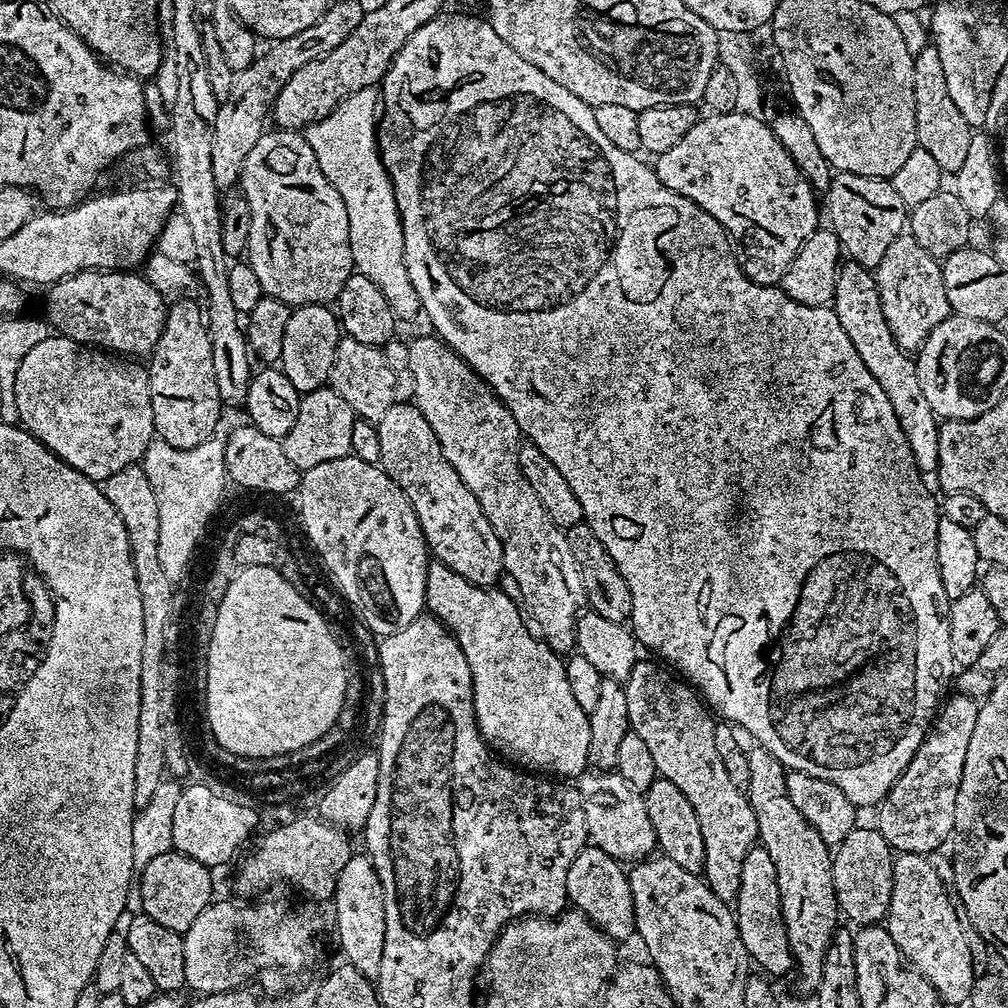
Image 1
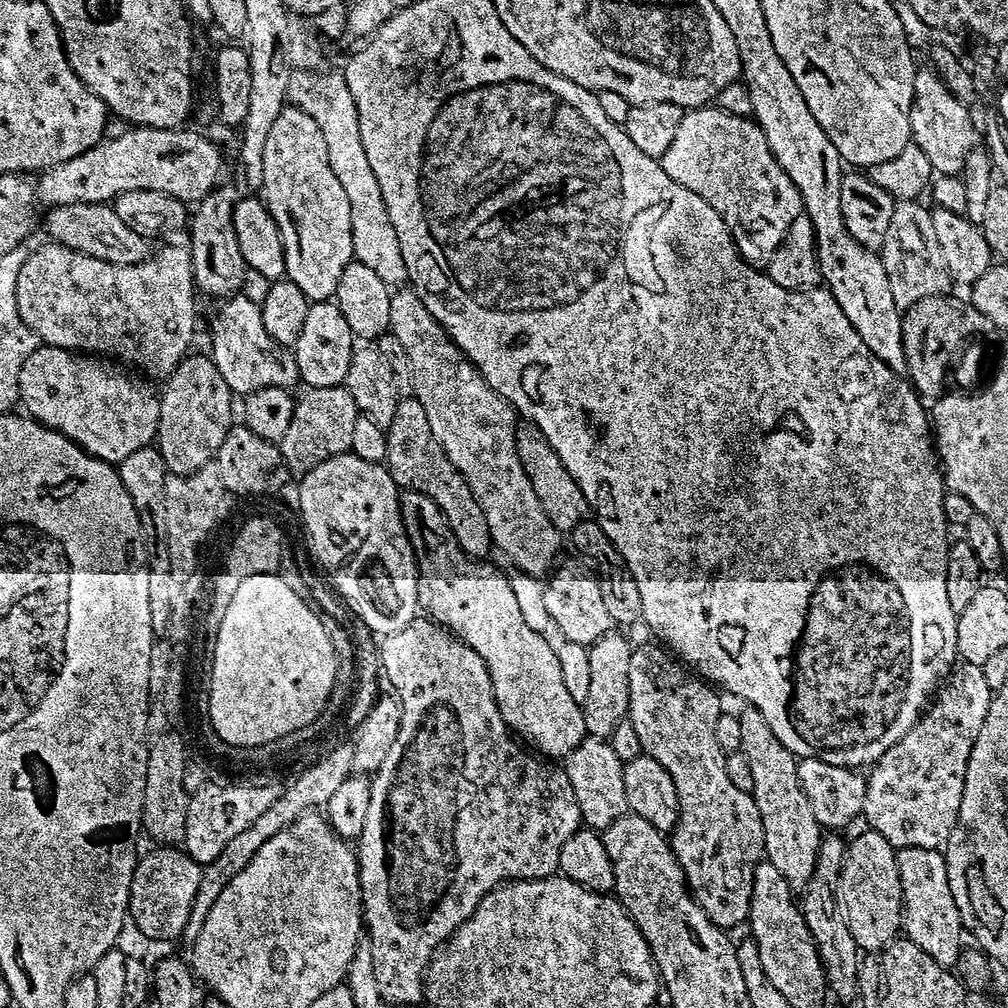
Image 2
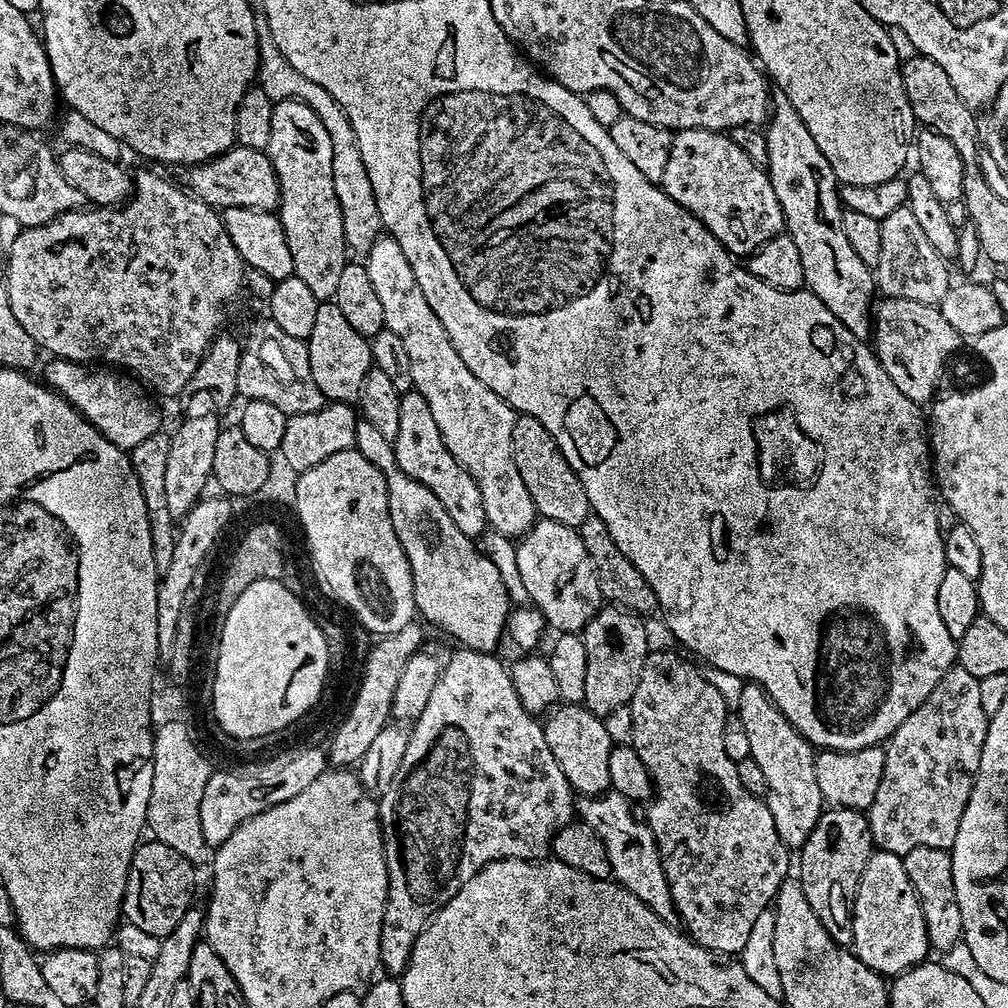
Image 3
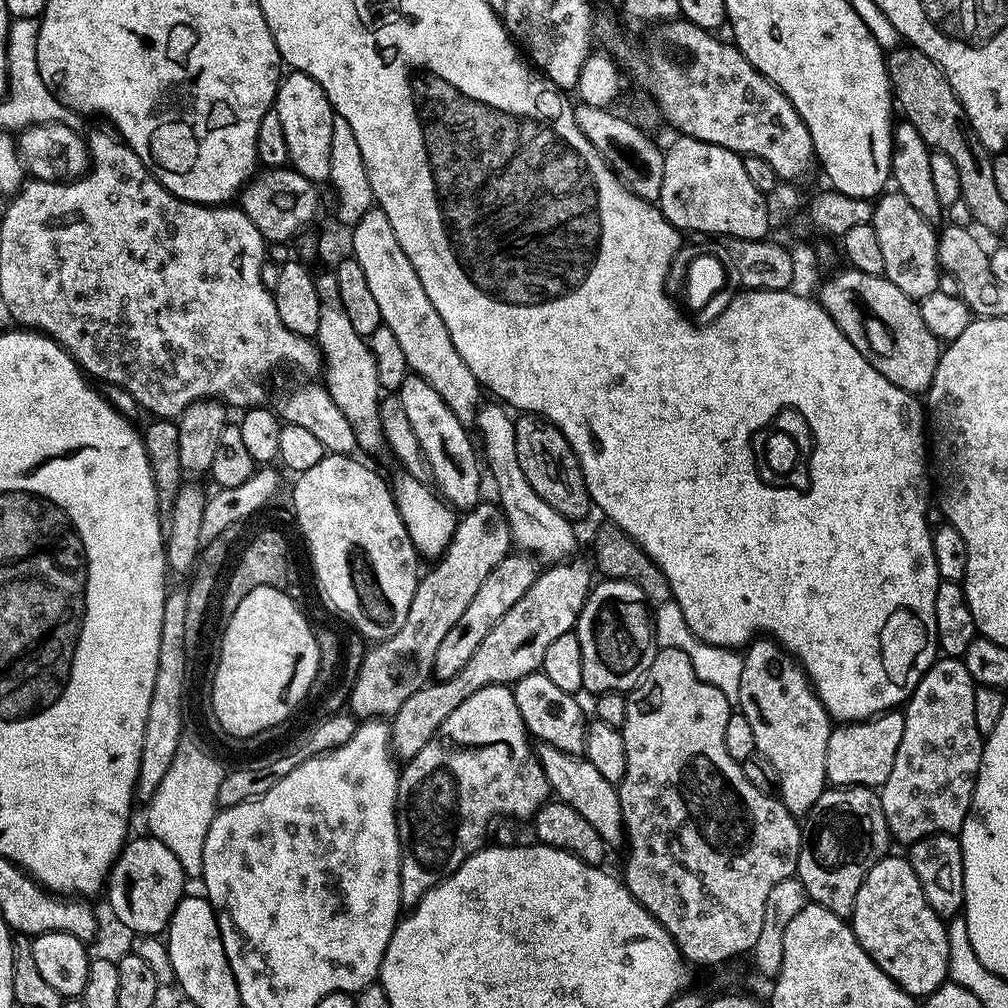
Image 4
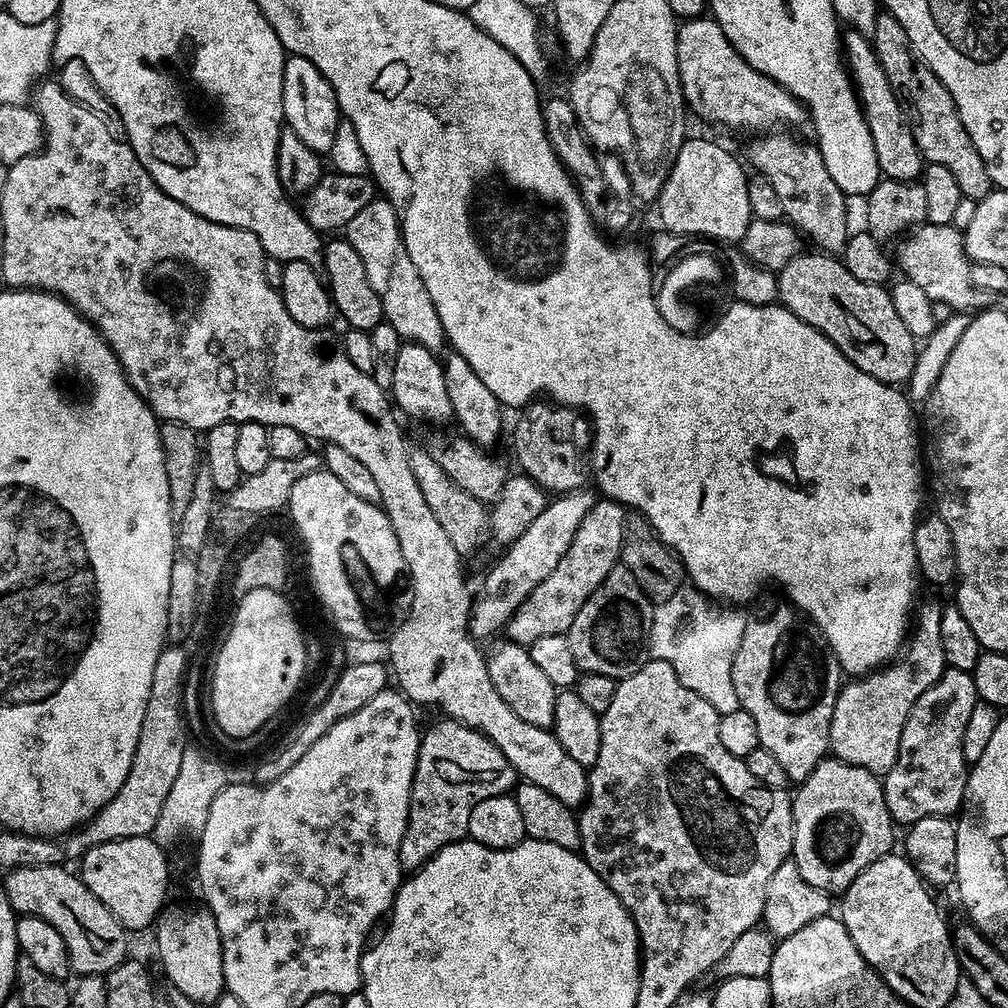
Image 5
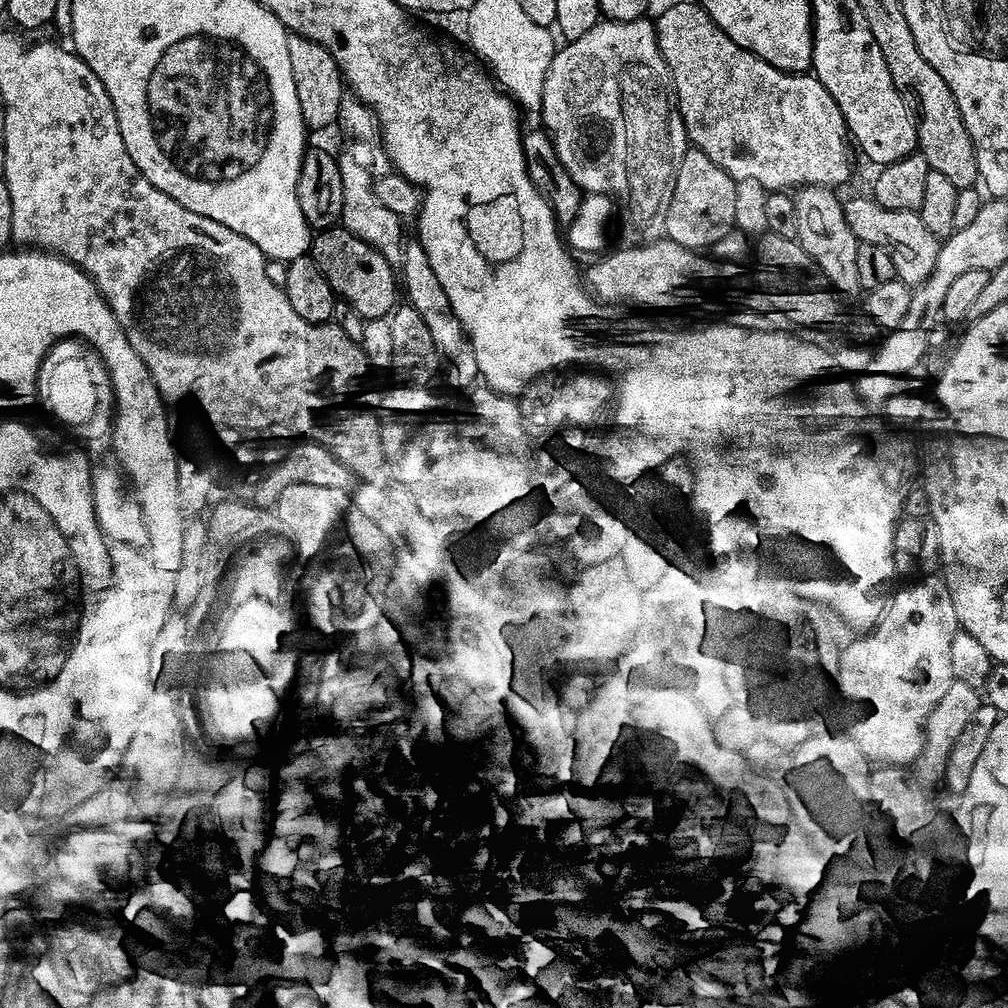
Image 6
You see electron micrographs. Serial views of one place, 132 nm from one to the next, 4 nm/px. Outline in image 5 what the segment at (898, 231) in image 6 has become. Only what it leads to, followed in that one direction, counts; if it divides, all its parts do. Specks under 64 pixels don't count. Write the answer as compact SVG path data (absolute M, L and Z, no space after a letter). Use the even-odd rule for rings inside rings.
M917 224L899 241L894 251L894 264L902 271L903 279L920 286L933 305L945 304L948 310L967 313L969 310L984 310L993 303L991 292L978 290L970 282L973 261L964 253L964 238L953 224Z

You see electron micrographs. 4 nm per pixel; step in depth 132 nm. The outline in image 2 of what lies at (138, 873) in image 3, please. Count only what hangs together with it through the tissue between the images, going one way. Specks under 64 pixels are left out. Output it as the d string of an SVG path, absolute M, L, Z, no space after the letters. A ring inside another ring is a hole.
M152 846L148 853L141 855L136 861L136 869L132 875L132 881L130 882L130 894L128 895L128 911L130 913L131 921L140 928L141 933L146 937L157 936L158 939L164 940L167 936L180 936L183 933L184 928L187 926L187 919L190 918L191 906L194 905L194 896L198 891L199 878L201 874L201 864L194 858L190 858L188 853L181 850L176 846Z

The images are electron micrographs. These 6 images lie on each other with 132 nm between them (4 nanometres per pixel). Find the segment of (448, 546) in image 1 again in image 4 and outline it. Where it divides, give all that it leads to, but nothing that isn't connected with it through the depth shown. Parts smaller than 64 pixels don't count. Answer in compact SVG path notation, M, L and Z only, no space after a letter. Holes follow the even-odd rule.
M410 374L406 382L402 382L398 393L402 406L410 421L414 435L418 437L418 446L422 446L422 454L428 463L428 474L435 491L457 513L465 514L477 504L481 503L480 472L482 476L482 460L478 455L477 445L468 437L465 421L459 420L442 402L438 390L426 382L426 378Z

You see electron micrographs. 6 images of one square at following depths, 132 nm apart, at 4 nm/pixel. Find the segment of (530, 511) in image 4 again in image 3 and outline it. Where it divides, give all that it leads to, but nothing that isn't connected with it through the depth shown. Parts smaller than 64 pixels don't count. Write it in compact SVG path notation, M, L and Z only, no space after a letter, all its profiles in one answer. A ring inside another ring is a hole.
M543 518L537 519L532 528L519 537L516 548L516 572L520 575L520 584L529 596L531 607L536 608L544 615L545 625L549 629L556 628L557 633L583 633L596 613L602 607L602 597L596 571L592 565L590 554L586 554L586 546L582 546L582 538L577 529L562 526L562 522L554 522Z

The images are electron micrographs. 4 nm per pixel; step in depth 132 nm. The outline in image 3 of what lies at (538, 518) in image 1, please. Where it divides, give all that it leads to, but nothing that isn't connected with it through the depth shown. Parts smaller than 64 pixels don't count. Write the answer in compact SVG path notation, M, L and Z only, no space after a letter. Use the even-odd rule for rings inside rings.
M384 234L375 240L366 254L366 267L382 301L384 326L394 330L406 346L413 389L426 398L446 450L458 458L470 478L478 482L478 490L482 490L488 528L504 536L523 536L536 523L538 513L530 490L522 483L522 474L518 474L518 466L514 466L512 435L516 409L498 398L486 382L474 378L470 366L462 362L462 354L454 350L450 334L438 322L438 314L430 310L430 302L426 302L426 294L422 294L422 286L418 286L418 278L414 278L414 270L410 270L410 262L406 262L406 254L402 254L402 246L395 238Z

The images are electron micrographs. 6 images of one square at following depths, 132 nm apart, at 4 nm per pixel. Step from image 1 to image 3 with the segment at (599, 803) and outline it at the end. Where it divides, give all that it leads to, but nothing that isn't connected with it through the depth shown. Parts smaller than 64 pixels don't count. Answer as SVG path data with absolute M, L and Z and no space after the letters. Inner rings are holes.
M561 703L547 713L543 725L550 754L554 754L558 766L562 766L562 774L566 774L573 793L593 797L602 796L611 789L610 750L614 745L601 717L583 704Z

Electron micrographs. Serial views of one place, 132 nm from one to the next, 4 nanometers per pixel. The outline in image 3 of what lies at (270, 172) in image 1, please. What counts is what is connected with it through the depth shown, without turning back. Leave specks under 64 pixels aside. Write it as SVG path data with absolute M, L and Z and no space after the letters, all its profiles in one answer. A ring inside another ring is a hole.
M300 100L282 101L274 110L266 151L280 183L278 217L289 243L294 274L310 286L316 300L331 301L346 263L346 245L342 210L338 194L334 194L330 134L310 106Z

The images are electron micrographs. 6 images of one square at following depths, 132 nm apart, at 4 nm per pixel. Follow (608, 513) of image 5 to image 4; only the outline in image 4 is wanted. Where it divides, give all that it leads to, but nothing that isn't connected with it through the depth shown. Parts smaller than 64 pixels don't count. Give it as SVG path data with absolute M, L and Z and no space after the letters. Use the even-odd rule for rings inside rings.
M569 558L559 564L545 567L537 575L536 580L502 614L498 626L482 638L478 650L470 657L470 662L454 678L449 680L436 680L424 684L416 693L410 694L410 698L402 704L396 713L390 717L390 731L392 734L392 750L395 759L407 762L434 738L438 726L458 710L474 690L482 690L491 684L516 683L526 674L539 672L542 669L542 658L546 658L546 649L560 637L561 634L573 631L576 626L576 617L580 615L582 606L586 602L588 593L591 592L594 583L594 568L591 563L584 560Z

